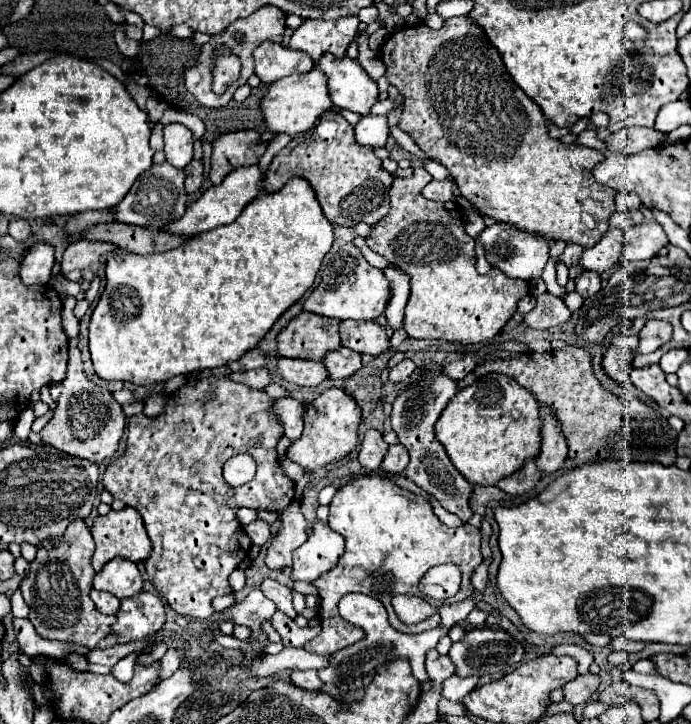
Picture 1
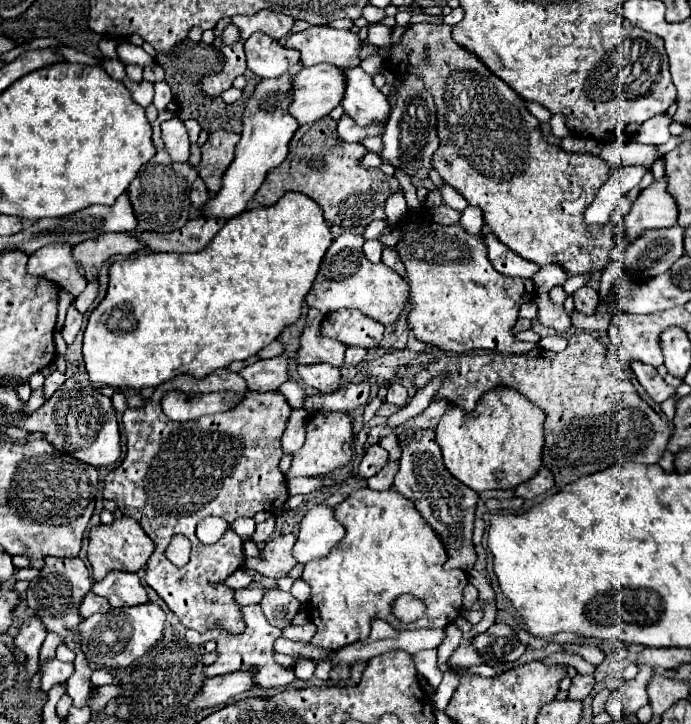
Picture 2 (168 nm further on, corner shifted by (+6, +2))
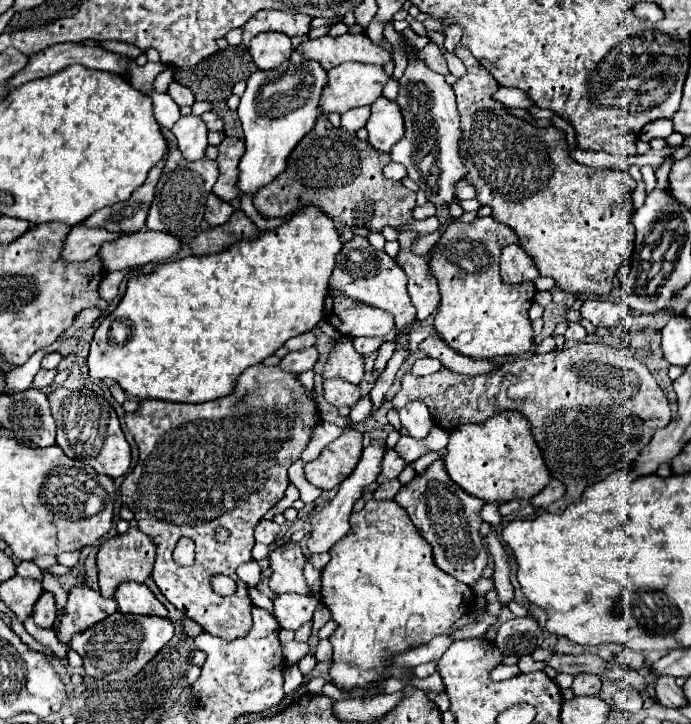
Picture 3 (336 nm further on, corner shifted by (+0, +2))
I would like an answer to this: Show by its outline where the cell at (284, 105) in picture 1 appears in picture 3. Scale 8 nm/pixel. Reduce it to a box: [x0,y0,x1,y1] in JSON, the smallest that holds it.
[320,62,390,114]

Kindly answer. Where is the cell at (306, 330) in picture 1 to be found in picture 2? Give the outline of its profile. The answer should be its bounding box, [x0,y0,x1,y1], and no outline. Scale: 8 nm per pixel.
[296,308,346,368]

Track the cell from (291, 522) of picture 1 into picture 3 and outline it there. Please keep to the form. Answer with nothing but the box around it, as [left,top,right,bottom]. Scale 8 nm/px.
[268,542,314,596]

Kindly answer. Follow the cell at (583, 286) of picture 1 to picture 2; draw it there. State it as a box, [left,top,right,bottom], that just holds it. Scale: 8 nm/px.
[574,286,598,314]

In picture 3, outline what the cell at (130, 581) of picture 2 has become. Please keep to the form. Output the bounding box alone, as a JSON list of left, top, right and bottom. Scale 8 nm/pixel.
[114,582,168,618]

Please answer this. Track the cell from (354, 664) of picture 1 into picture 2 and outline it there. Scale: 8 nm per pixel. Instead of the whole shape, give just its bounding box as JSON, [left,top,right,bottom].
[294,662,316,680]

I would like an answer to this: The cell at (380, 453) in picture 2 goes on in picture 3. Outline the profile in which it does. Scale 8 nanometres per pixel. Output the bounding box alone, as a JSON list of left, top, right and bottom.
[376,450,408,484]

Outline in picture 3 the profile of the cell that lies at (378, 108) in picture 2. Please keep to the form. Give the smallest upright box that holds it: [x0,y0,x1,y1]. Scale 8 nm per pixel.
[366,96,404,154]

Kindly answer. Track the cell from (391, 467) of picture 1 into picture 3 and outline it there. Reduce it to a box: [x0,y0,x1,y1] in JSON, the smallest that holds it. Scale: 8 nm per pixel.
[374,480,400,500]

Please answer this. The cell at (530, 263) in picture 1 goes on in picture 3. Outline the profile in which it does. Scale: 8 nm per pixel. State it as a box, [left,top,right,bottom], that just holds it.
[500,244,540,284]

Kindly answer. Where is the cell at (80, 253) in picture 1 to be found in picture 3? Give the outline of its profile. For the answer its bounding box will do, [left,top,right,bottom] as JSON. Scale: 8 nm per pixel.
[100,230,182,272]

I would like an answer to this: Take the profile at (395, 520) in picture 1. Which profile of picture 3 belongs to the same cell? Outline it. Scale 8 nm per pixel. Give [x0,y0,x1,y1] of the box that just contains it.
[322,500,474,696]

